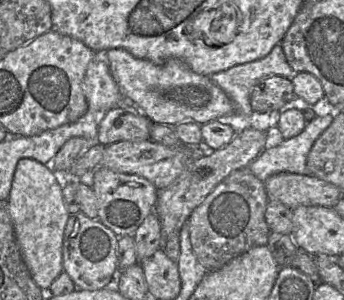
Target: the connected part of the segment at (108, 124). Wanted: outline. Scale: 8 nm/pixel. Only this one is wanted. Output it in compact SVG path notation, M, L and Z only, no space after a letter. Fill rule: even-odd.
M124 100L123 107L110 109L106 112L98 127L97 141L107 146L119 141L142 141L150 139L150 128L153 122L132 102Z

